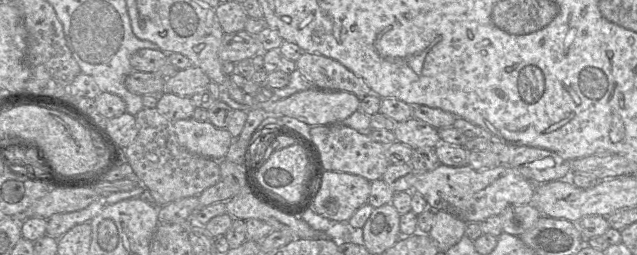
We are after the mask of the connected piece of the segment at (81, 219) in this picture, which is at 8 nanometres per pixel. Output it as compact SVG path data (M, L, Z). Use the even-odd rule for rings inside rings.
M101 197L82 210L53 214L47 219L46 235L59 239L74 226L92 220L106 206L105 197Z

